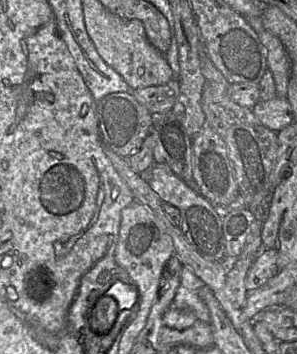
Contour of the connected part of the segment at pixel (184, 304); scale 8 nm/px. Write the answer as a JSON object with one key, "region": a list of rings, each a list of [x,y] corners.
{"region":[[[183,266],[181,271],[181,282],[177,288],[173,304],[175,308],[192,312],[199,320],[210,323],[211,317],[205,303],[201,300],[198,292],[203,282],[193,271]]]}

